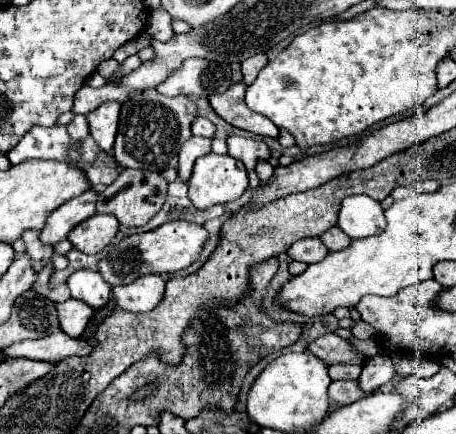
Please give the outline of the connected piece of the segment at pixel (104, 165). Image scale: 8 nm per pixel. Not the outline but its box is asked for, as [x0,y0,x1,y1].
[84,153,118,187]

